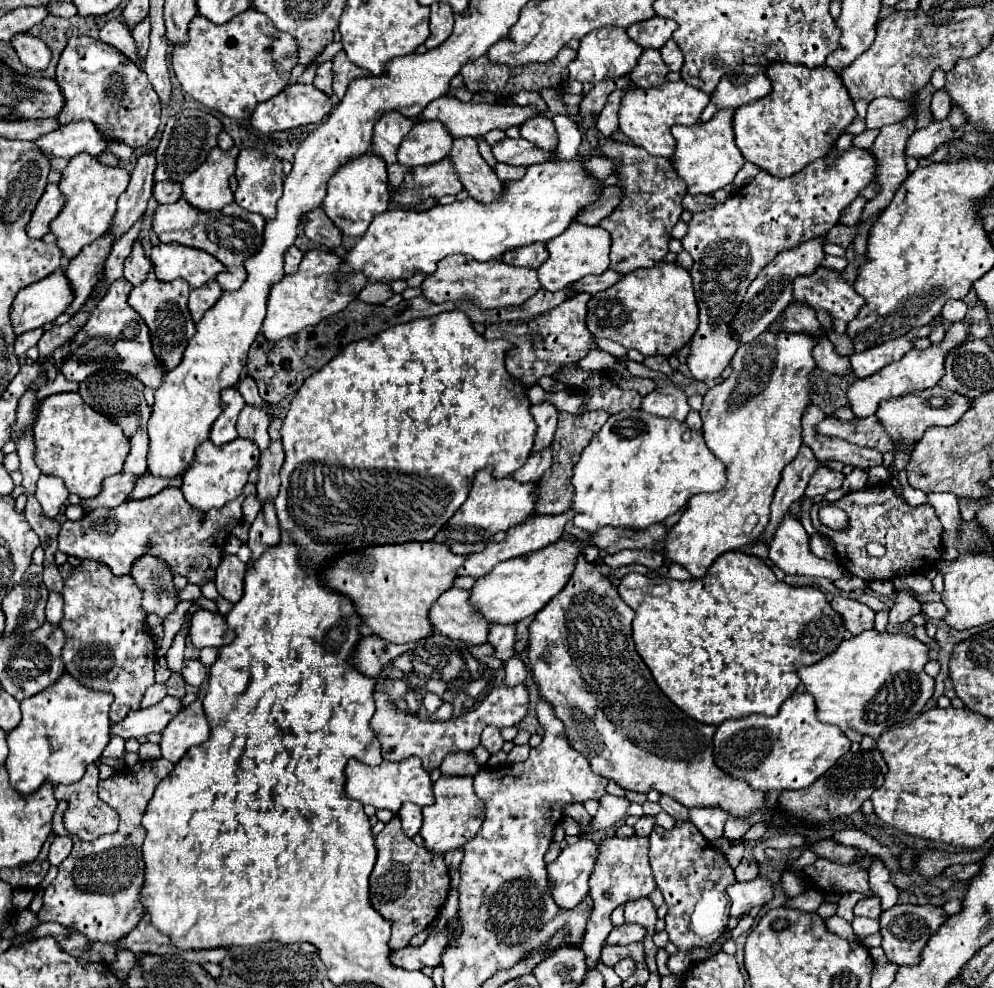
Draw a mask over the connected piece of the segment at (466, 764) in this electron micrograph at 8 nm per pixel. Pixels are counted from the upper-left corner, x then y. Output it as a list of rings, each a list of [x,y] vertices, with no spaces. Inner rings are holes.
[[[457,753],[457,755],[447,755],[445,761],[441,763],[441,775],[445,777],[467,777],[475,775],[479,771],[479,765],[473,759],[473,753]]]

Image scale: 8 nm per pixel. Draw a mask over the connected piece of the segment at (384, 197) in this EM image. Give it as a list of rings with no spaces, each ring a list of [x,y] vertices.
[[[367,153],[361,155],[361,159],[353,159],[353,163],[341,167],[341,171],[337,171],[333,179],[329,179],[327,197],[323,199],[321,207],[345,237],[361,237],[367,231],[371,219],[389,209],[389,199],[391,195],[385,161],[373,153]]]

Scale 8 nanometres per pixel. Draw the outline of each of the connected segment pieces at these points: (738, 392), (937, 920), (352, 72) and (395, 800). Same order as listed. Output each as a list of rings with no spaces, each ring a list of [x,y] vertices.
[[[761,333],[757,341],[739,347],[731,365],[733,373],[713,389],[705,393],[701,419],[703,419],[703,439],[709,451],[725,463],[727,485],[715,493],[695,493],[681,519],[669,529],[665,539],[665,555],[671,563],[685,567],[691,577],[703,579],[711,563],[729,549],[739,549],[743,545],[759,543],[765,535],[771,515],[771,501],[775,487],[781,481],[783,467],[795,459],[801,447],[801,415],[809,405],[809,375],[815,369],[813,363],[813,337],[803,333],[785,333],[769,335]]]
[[[895,905],[881,913],[881,937],[883,937],[883,951],[895,965],[913,965],[919,961],[919,953],[929,939],[931,933],[935,933],[941,923],[947,919],[947,915],[941,911],[941,907],[931,905]]]
[[[339,51],[333,59],[333,91],[337,95],[337,99],[343,99],[345,97],[345,91],[349,87],[351,81],[359,79],[359,77],[367,77],[367,71],[363,71],[361,67],[355,67],[347,55],[343,51]]]
[[[407,757],[399,763],[383,761],[377,767],[365,765],[357,759],[349,759],[345,767],[345,775],[347,775],[347,783],[345,783],[347,795],[351,799],[361,801],[363,805],[373,805],[375,809],[389,809],[397,813],[405,801],[411,801],[419,807],[433,803],[433,791],[431,791],[433,783],[429,783],[429,773],[423,769],[419,757]]]

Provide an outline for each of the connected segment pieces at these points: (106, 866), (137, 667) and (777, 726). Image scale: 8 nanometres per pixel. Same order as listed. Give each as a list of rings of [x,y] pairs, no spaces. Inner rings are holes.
[[[167,759],[139,761],[133,767],[117,769],[109,779],[99,781],[99,797],[109,803],[121,817],[119,829],[113,835],[103,835],[93,841],[81,841],[73,837],[71,855],[59,865],[59,873],[45,889],[43,907],[37,913],[41,923],[55,921],[63,927],[85,935],[89,941],[117,943],[125,937],[145,913],[139,903],[139,889],[143,885],[145,865],[141,859],[141,843],[145,829],[141,817],[147,801],[153,797],[157,783],[173,771],[173,763]]]
[[[83,561],[79,567],[71,567],[69,563],[65,563],[59,569],[65,581],[65,587],[61,591],[61,597],[65,601],[65,615],[59,625],[67,637],[63,647],[65,671],[71,677],[79,679],[79,683],[85,687],[111,693],[115,697],[109,709],[111,721],[121,721],[129,711],[139,709],[141,695],[149,685],[155,683],[153,679],[155,643],[149,633],[141,631],[141,623],[145,621],[145,615],[141,611],[141,589],[133,583],[129,575],[121,575],[121,577],[113,575],[105,563]]]
[[[793,693],[779,709],[775,717],[747,715],[741,719],[727,719],[717,727],[713,737],[715,763],[721,771],[733,779],[743,779],[755,791],[783,791],[805,789],[819,775],[823,775],[839,757],[849,753],[851,741],[843,731],[833,725],[825,725],[815,717],[813,697],[807,693]],[[747,745],[745,753],[737,753],[737,747]]]

